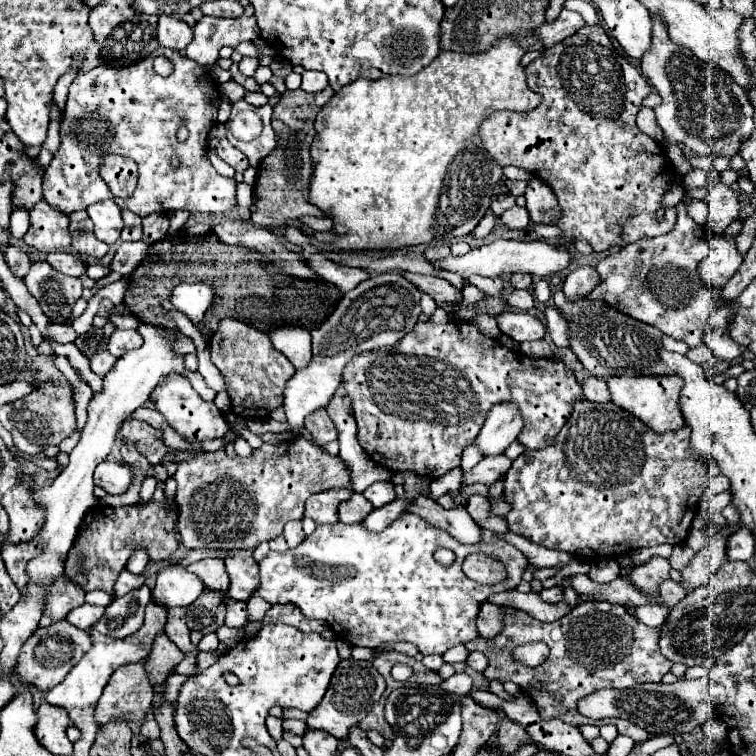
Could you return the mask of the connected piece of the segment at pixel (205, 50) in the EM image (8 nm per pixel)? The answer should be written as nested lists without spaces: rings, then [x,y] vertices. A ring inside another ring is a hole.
[[[203,17],[193,29],[193,41],[187,45],[185,53],[189,59],[197,61],[201,67],[211,69],[219,59],[219,49],[225,45],[237,47],[241,41],[253,41],[259,37],[259,27],[255,17]]]

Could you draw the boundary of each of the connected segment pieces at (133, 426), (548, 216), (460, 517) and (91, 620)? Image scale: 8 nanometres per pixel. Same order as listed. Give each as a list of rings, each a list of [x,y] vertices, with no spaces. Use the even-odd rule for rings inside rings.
[[[125,421],[120,430],[121,437],[135,443],[137,449],[149,459],[149,463],[159,463],[161,457],[167,453],[163,441],[155,437],[155,429],[145,421]]]
[[[535,177],[529,179],[529,185],[523,197],[527,199],[527,211],[531,215],[531,221],[537,221],[537,223],[557,221],[559,205],[555,201],[555,195],[551,193],[551,187],[545,181],[539,181]]]
[[[425,495],[425,497],[419,497],[419,501],[415,501],[415,505],[411,505],[409,511],[417,513],[427,523],[449,533],[453,539],[457,539],[461,543],[473,545],[473,543],[481,541],[481,527],[471,519],[471,515],[465,511],[465,507],[443,509],[431,497]]]
[[[83,603],[79,609],[75,609],[75,611],[71,611],[71,613],[67,615],[67,621],[75,623],[79,629],[87,631],[87,629],[91,629],[91,627],[103,617],[103,613],[105,613],[105,607]]]

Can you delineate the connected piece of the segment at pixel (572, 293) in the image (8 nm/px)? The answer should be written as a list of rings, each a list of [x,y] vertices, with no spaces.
[[[583,265],[583,267],[571,271],[565,277],[565,281],[563,281],[563,293],[569,299],[583,297],[583,295],[591,293],[599,285],[599,281],[601,281],[601,277],[599,277],[597,269],[591,267],[591,265]]]

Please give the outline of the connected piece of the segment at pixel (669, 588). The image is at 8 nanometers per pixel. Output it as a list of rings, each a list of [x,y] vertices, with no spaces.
[[[673,579],[661,581],[661,583],[659,583],[659,589],[661,589],[661,595],[663,595],[663,599],[665,599],[665,603],[667,603],[669,607],[675,605],[677,601],[681,601],[681,599],[687,595],[687,591],[685,591],[681,585],[677,585]]]

